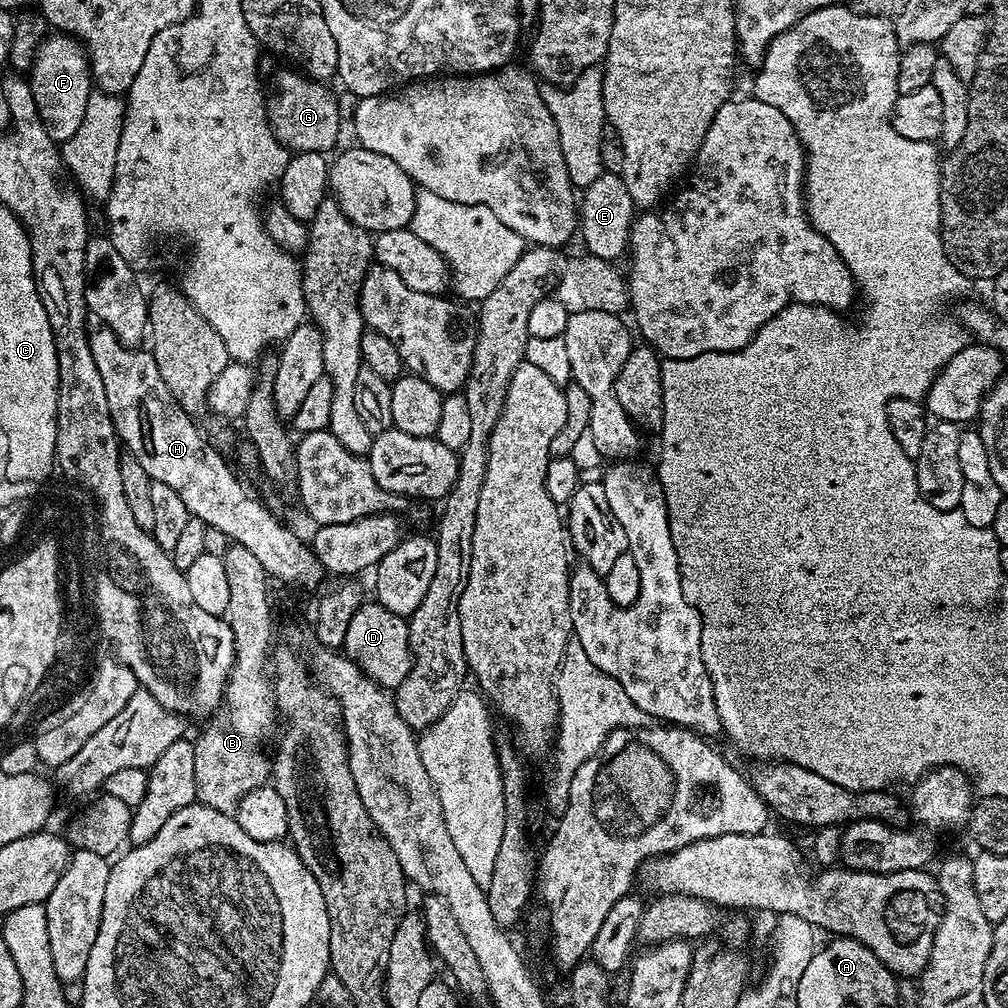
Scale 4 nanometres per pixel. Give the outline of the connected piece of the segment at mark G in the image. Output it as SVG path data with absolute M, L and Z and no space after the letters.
M284 72L277 82L280 94L268 104L270 123L281 145L289 151L300 153L316 151L323 154L337 144L340 138L340 108L335 96L326 88L325 83L301 73Z

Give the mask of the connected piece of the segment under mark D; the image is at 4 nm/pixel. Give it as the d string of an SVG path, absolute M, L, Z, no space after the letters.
M375 602L361 603L360 608L350 618L350 626L346 626L346 642L343 651L349 660L353 660L359 671L376 684L394 690L410 674L412 651L410 650L410 634L408 620L398 614L390 614L386 606Z

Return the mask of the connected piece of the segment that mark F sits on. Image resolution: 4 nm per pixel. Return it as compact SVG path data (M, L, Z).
M52 34L34 53L30 69L30 83L36 109L44 123L44 133L52 140L63 142L78 130L82 114L86 114L86 102L94 90L92 69L88 67L88 54L75 36Z

